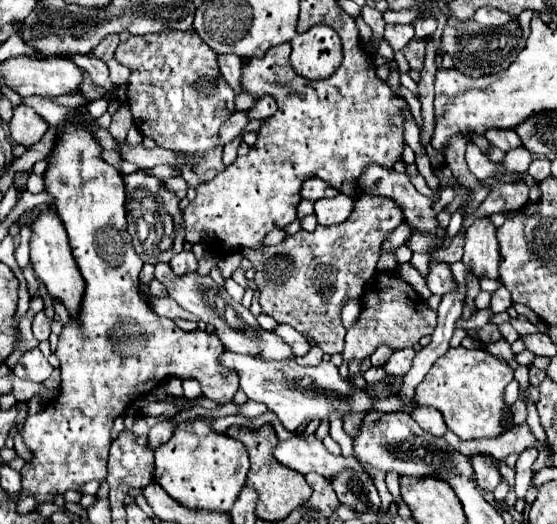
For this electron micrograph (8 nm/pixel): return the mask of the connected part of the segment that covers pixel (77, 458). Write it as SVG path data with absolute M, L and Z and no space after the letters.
M78 122L64 124L58 128L58 142L54 146L52 156L48 158L50 164L44 174L46 192L50 192L56 198L54 208L58 210L70 236L72 256L86 282L86 290L82 296L78 316L64 326L58 340L56 356L60 360L62 372L60 394L52 402L48 402L44 410L40 410L38 414L30 414L22 428L22 438L34 454L32 462L28 462L20 470L22 496L34 494L38 498L38 504L52 502L54 494L64 494L66 490L80 490L80 486L90 480L104 480L110 448L110 430L114 420L126 410L128 402L154 390L162 380L172 376L180 380L194 378L202 386L202 396L220 404L232 402L238 392L236 374L228 372L218 364L218 356L224 350L218 336L208 334L206 330L184 332L170 318L156 316L150 304L140 298L138 274L144 262L136 254L132 238L126 228L128 226L124 210L126 194L122 176L114 166L106 164L100 158L100 152L102 152L100 144L84 126L80 126Z

